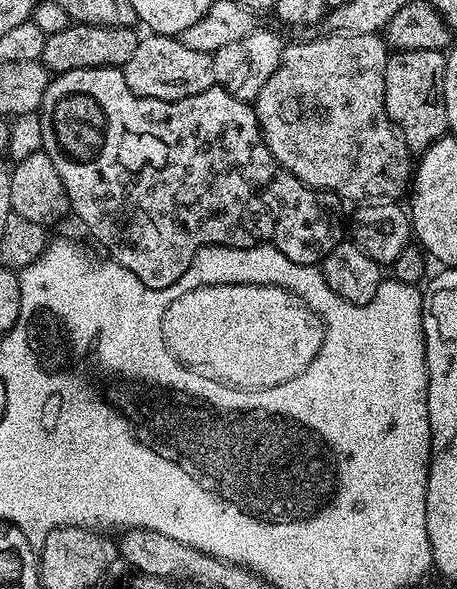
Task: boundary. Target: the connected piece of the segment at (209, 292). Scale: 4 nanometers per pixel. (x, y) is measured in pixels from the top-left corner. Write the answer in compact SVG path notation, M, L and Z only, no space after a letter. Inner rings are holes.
M208 284L205 288L180 288L180 296L172 296L164 308L160 308L160 352L180 368L180 372L188 372L193 376L196 372L201 376L208 376L211 380L220 380L221 383L232 384L236 388L273 388L282 382L290 382L297 371L306 370L307 364L314 362L318 350L324 341L324 323L320 317L308 307L305 301L295 296L293 292L287 292L285 288L275 288L269 284ZM294 354L301 359L294 366Z

